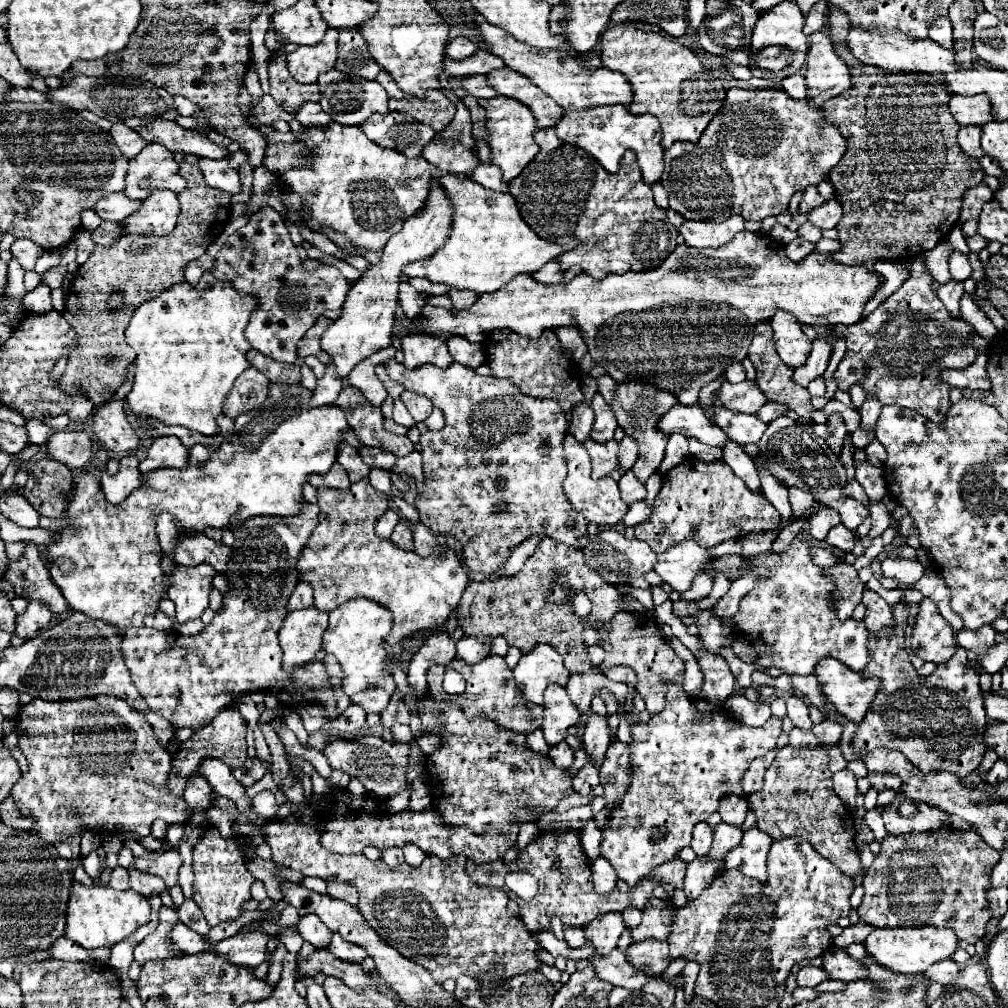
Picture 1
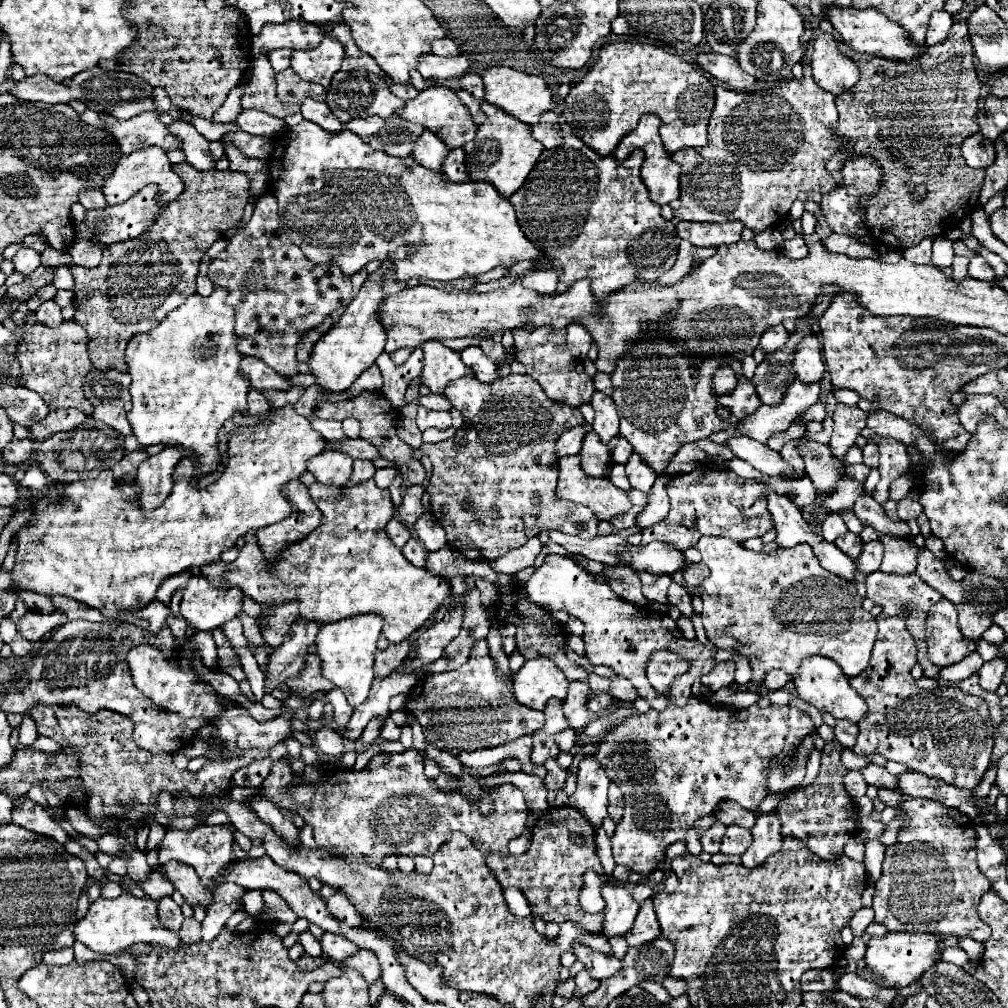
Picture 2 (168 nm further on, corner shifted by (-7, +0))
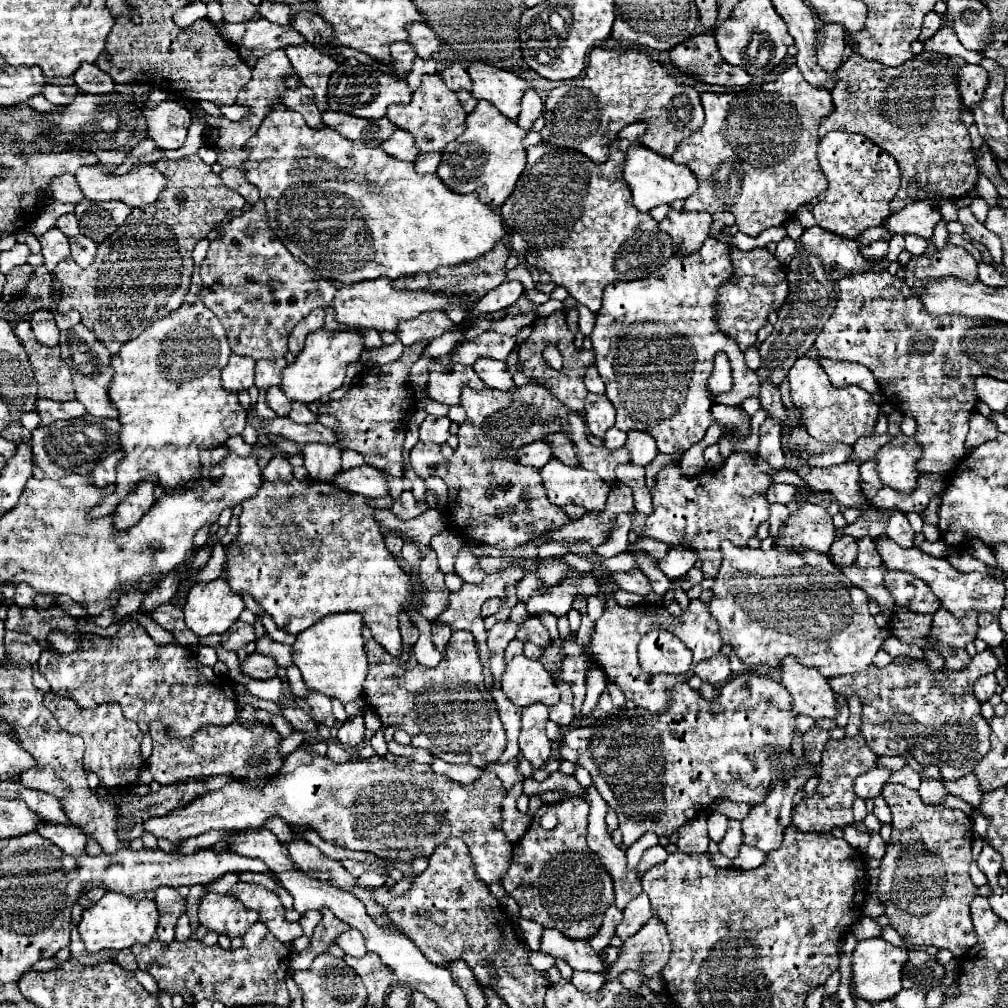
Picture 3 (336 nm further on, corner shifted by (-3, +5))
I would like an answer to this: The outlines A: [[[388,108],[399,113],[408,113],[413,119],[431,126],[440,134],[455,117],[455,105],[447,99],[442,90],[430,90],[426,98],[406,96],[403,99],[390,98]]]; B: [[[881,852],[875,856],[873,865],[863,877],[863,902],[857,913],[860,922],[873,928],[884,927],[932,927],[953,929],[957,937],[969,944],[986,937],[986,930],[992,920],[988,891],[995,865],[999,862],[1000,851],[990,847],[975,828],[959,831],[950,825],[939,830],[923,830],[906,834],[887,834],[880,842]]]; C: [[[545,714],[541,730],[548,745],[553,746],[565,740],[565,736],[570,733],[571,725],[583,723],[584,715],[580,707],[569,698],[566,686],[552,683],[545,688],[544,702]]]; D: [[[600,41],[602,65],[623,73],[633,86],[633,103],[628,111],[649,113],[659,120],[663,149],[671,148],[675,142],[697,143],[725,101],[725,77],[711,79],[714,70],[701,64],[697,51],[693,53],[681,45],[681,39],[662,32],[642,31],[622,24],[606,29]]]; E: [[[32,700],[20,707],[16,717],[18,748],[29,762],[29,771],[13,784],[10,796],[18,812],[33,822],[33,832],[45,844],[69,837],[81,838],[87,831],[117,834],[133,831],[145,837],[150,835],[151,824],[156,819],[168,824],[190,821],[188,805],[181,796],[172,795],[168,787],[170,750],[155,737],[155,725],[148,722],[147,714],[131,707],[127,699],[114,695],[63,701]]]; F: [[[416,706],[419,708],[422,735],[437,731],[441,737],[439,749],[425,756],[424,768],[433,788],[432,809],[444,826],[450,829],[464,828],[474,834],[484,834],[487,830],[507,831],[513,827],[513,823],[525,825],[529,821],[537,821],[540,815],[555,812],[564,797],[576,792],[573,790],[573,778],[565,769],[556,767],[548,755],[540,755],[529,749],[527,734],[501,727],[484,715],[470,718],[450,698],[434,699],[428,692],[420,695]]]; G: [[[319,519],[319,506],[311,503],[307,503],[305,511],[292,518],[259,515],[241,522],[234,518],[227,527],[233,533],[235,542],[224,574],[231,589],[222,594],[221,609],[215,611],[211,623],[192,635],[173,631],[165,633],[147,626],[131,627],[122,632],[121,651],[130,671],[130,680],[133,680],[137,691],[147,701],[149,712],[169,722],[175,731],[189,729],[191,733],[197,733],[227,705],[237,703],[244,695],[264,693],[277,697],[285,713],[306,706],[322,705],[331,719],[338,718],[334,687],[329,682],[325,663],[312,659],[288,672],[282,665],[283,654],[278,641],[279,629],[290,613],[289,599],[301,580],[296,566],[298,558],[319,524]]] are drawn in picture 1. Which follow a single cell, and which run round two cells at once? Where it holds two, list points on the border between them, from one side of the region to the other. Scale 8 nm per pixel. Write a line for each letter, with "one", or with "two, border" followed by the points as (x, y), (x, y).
A: one
B: one
C: one
D: one
E: one
F: one
G: one

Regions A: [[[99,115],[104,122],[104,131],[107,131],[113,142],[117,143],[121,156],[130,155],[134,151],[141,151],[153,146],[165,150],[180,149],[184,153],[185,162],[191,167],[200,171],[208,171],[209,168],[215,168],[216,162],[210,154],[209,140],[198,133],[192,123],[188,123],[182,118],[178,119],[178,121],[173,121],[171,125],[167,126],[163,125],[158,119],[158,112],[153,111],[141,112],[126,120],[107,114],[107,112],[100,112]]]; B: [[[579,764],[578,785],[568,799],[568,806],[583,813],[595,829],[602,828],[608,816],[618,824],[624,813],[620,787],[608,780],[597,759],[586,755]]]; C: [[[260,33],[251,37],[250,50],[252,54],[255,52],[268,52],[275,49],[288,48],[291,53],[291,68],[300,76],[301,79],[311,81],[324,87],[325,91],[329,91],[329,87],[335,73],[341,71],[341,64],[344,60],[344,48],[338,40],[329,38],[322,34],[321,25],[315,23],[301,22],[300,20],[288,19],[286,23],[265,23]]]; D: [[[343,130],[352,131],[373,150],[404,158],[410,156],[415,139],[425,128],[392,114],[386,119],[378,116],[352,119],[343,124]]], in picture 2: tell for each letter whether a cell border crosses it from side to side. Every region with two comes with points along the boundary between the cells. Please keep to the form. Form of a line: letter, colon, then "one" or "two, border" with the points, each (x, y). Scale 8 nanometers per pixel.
A: two, border (167, 126), (167, 131), (180, 143), (180, 148)
B: two, border (611, 783), (607, 791), (606, 809), (608, 815)
C: two, border (325, 36), (312, 48), (292, 50)
D: one

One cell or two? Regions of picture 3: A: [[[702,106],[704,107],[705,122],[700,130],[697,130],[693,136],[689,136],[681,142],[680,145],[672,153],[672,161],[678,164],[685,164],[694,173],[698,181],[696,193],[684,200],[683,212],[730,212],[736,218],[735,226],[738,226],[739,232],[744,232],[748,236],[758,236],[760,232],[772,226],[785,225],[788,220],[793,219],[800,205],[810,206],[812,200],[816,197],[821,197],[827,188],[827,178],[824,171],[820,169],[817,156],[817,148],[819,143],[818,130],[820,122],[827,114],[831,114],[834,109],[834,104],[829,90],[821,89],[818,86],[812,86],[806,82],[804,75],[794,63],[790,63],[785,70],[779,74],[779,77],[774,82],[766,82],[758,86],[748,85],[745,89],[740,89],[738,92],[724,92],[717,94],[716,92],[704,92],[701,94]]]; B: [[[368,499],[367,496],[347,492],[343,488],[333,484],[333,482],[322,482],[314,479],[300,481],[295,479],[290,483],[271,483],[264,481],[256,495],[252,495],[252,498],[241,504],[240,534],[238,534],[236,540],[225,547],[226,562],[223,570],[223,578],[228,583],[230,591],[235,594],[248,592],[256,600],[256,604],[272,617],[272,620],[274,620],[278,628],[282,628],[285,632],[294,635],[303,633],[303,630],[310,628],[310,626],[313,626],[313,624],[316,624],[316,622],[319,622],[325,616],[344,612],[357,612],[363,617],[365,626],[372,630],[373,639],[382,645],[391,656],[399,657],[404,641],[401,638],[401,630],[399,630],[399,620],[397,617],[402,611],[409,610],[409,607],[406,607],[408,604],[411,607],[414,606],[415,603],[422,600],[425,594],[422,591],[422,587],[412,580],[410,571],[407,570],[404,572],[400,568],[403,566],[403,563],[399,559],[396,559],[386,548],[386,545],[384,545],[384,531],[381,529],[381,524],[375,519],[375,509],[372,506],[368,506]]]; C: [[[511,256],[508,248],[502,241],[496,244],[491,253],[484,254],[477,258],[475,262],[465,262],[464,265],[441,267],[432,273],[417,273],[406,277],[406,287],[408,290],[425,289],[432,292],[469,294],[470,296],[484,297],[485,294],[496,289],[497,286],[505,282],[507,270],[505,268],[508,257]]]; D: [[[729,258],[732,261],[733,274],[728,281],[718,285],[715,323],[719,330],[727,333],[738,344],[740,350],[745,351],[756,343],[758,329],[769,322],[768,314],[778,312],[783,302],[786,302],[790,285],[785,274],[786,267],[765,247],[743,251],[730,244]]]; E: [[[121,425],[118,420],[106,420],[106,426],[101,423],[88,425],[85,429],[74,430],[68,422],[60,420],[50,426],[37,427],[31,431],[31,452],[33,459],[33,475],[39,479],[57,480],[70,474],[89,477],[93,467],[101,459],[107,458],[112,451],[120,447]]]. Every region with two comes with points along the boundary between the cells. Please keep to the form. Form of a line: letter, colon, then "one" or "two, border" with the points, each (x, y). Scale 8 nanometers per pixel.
A: one
B: one
C: one
D: one
E: one

